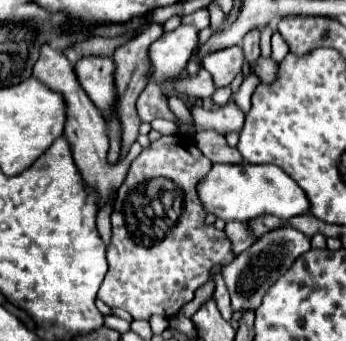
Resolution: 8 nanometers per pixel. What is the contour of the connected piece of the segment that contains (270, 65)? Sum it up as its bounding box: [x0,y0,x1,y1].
[252,58,276,82]

